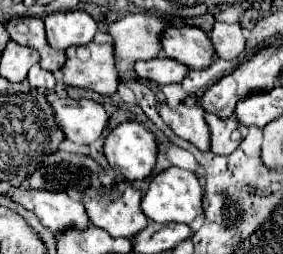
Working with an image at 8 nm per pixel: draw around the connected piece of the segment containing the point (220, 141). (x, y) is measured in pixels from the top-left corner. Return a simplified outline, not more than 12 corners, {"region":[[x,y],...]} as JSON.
{"region":[[206,114],[212,152],[230,154],[240,140],[232,138],[240,122]]}

